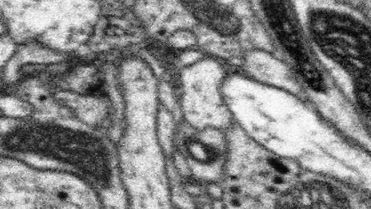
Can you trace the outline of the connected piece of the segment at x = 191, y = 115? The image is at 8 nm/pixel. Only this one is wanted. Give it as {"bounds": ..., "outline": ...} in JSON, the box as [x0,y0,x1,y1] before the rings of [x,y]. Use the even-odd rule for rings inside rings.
{"bounds":[177,54,235,132],"outline":[[[207,54],[203,59],[189,65],[189,67],[178,67],[177,71],[181,76],[181,85],[178,88],[181,91],[179,103],[183,118],[187,120],[187,125],[193,126],[195,130],[200,132],[208,127],[222,130],[231,127],[231,124],[235,122],[221,92],[223,79],[226,78],[228,70],[225,62]]]}

